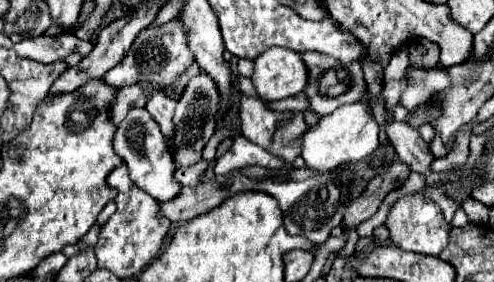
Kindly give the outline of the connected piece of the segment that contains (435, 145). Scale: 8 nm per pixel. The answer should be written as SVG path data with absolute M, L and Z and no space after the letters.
M436 131L434 133L434 139L428 143L428 151L432 151L432 155L438 159L438 157L444 157L444 155L448 155L448 151L454 147L454 141L456 141L456 135L452 135L452 143L444 143L442 139L440 139L440 133Z

